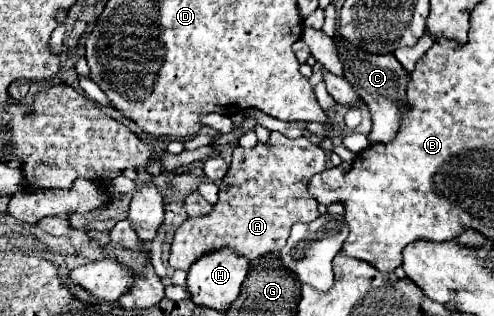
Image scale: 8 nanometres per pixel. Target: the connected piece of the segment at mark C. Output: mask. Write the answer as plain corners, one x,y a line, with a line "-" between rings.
339,48
341,62
345,66
345,78
351,82
351,86
357,90
357,94
367,104
371,118
373,118
373,130
367,136
371,144
387,144
389,140
395,140
399,132
399,124
403,122
403,112
407,112
407,84
409,84
409,72
397,62
393,54
365,54
355,48

